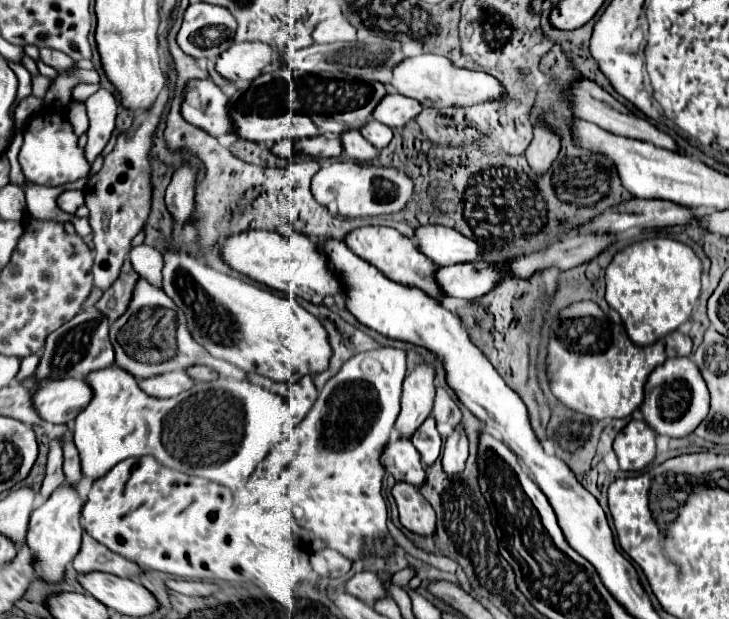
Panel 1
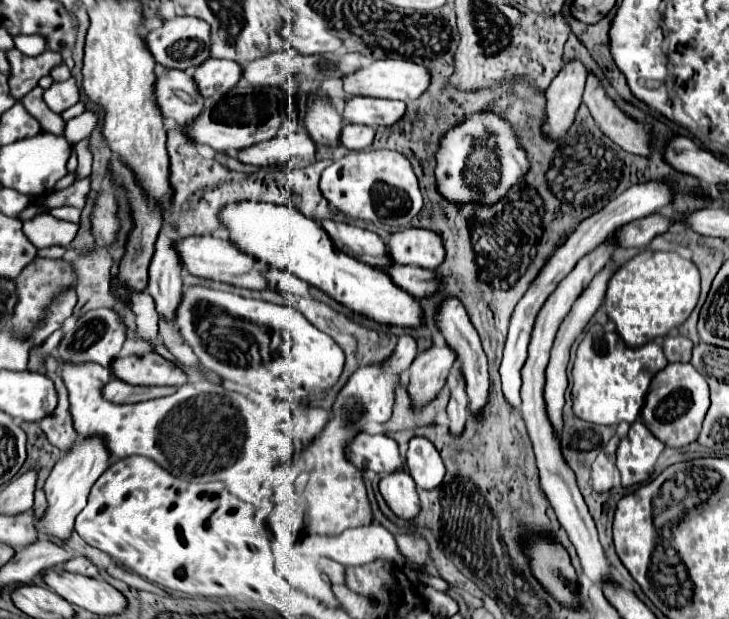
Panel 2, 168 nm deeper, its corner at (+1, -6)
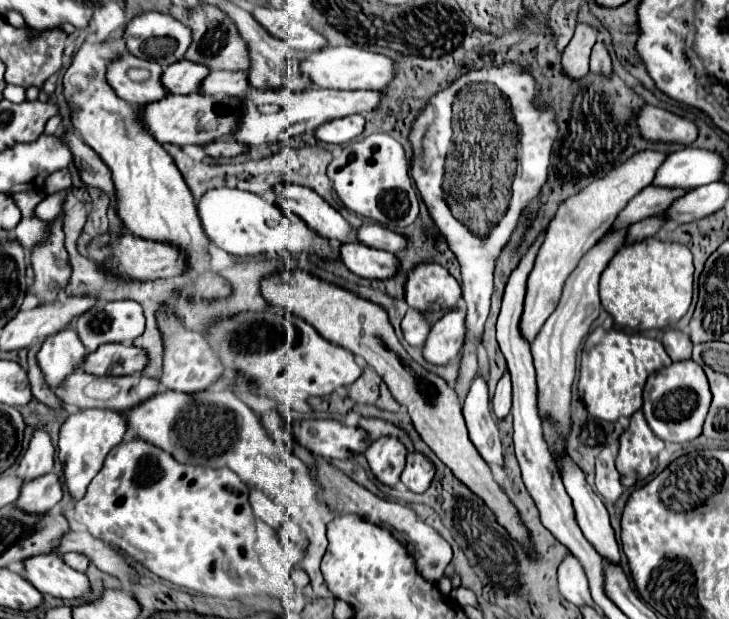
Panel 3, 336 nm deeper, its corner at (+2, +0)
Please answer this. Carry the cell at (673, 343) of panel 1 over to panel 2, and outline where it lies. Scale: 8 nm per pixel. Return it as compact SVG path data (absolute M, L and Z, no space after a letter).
M679 334L667 336L663 342L663 352L669 362L689 362L691 350L693 350L691 340L685 336L679 336Z

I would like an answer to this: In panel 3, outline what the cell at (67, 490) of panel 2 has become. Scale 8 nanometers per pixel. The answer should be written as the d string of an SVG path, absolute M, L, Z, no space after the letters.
M88 408L88 410L78 410L64 420L60 428L58 456L60 456L60 462L64 464L64 476L62 476L64 486L72 494L74 500L80 500L86 494L90 480L100 472L108 452L124 440L126 430L128 430L126 418L116 410Z

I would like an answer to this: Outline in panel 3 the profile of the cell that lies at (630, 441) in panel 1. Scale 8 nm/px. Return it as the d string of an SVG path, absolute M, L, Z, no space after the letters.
M642 410L630 418L630 428L620 436L620 452L616 458L616 468L620 472L622 486L630 488L638 480L648 478L658 466L658 454L664 442L652 434L644 420Z

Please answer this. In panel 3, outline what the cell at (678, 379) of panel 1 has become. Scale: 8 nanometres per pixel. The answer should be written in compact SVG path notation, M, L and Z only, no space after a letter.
M672 362L670 366L654 372L644 388L644 406L642 412L646 416L652 432L664 442L690 442L702 434L702 424L708 414L712 394L708 388L708 380L704 370L692 362Z

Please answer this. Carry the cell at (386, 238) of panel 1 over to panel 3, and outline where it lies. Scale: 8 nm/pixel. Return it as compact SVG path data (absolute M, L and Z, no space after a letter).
M278 184L274 192L276 204L286 214L304 220L316 234L338 242L348 240L350 224L338 214L338 210L334 210L322 196L318 196L310 188L296 184Z

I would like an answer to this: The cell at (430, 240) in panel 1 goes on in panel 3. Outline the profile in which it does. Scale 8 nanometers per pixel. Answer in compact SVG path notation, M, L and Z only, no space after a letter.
M362 224L356 230L356 240L364 246L376 248L376 250L386 250L386 252L400 252L408 240L392 230L382 228L380 224Z

